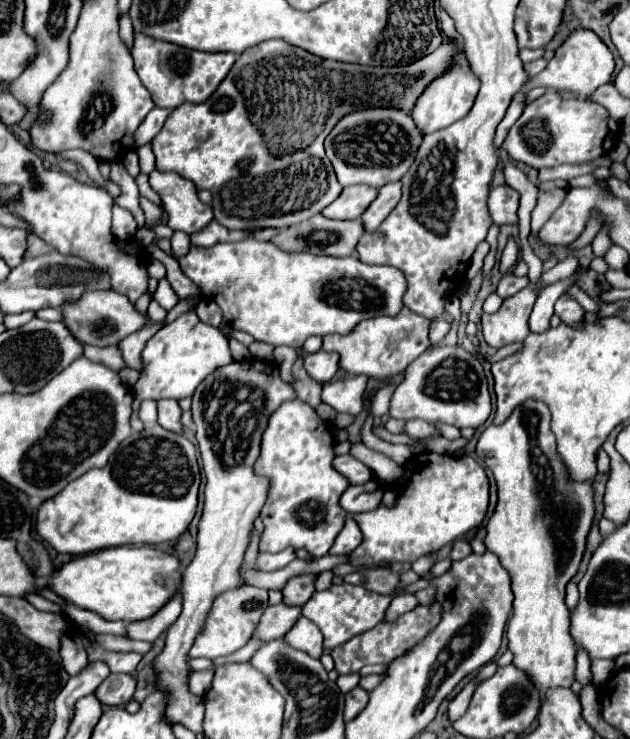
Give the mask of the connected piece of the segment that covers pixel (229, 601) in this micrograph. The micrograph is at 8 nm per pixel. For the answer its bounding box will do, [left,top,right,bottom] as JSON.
[188,585,268,659]

